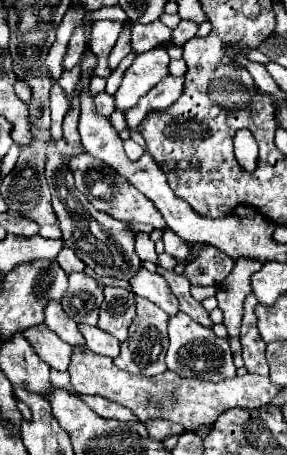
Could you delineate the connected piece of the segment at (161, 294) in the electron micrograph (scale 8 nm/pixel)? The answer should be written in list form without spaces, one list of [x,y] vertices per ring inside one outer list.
[[[140,268],[138,274],[130,280],[132,292],[136,296],[148,298],[150,302],[158,304],[166,314],[176,314],[178,312],[178,300],[174,300],[168,282],[156,274],[156,272],[148,272],[146,268]]]

